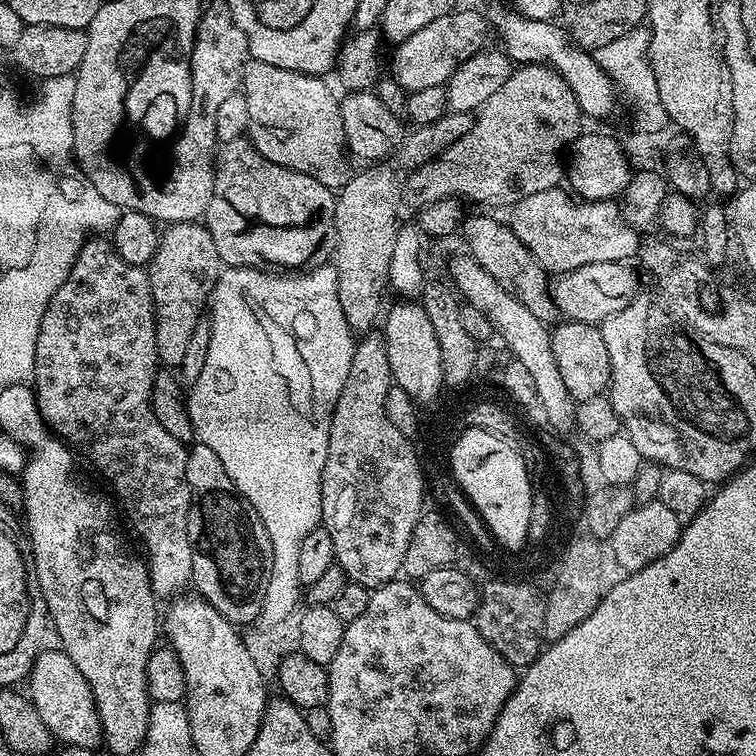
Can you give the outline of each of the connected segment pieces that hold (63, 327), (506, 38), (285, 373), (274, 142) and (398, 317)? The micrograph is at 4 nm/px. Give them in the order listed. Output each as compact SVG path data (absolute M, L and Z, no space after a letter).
M89 238L66 282L58 286L58 294L50 298L46 314L42 314L30 384L49 428L108 476L111 495L118 504L120 499L133 530L144 539L143 555L153 590L157 597L172 598L192 583L192 543L188 537L192 495L186 482L188 448L158 426L152 408L152 387L159 364L156 315L147 271L123 260L111 239Z
M507 3L492 4L486 13L486 19L500 35L503 47L509 58L517 65L547 64L564 79L566 86L574 90L574 98L578 98L578 106L585 117L608 116L616 108L618 89L612 79L605 74L602 66L598 66L595 55L591 51L583 52L581 45L573 41L567 31L559 32L552 22L534 22L534 18L522 18Z
M225 267L216 279L210 301L210 350L206 350L202 374L186 396L196 440L218 454L226 474L256 511L262 526L276 524L276 528L266 528L276 532L272 560L286 562L298 562L302 538L321 527L320 487L331 418L357 343L342 310L335 267L316 267L295 274L277 274L259 267Z
M249 59L242 81L248 115L246 136L270 162L298 170L322 182L322 186L339 190L354 175L354 167L344 142L340 100L328 89L326 81L319 76L282 70L282 66Z
M418 302L396 304L390 308L382 320L382 335L395 387L406 390L417 406L432 404L446 388L442 353L438 350L438 338L434 338L434 326L430 326L430 318L426 318L426 310Z

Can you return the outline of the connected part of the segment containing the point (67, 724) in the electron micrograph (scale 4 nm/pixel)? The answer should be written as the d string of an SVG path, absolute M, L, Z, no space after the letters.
M45 650L34 662L32 672L26 681L26 692L38 710L42 722L51 730L61 745L73 744L79 748L95 749L101 743L100 719L94 702L94 694L82 678L82 670L70 662L62 650Z

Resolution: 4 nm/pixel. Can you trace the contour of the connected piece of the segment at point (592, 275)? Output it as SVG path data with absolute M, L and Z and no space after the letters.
M618 261L593 262L561 275L550 288L557 311L569 321L595 326L603 324L606 318L618 314L618 310L625 308L641 291L637 269L628 267L632 266Z

